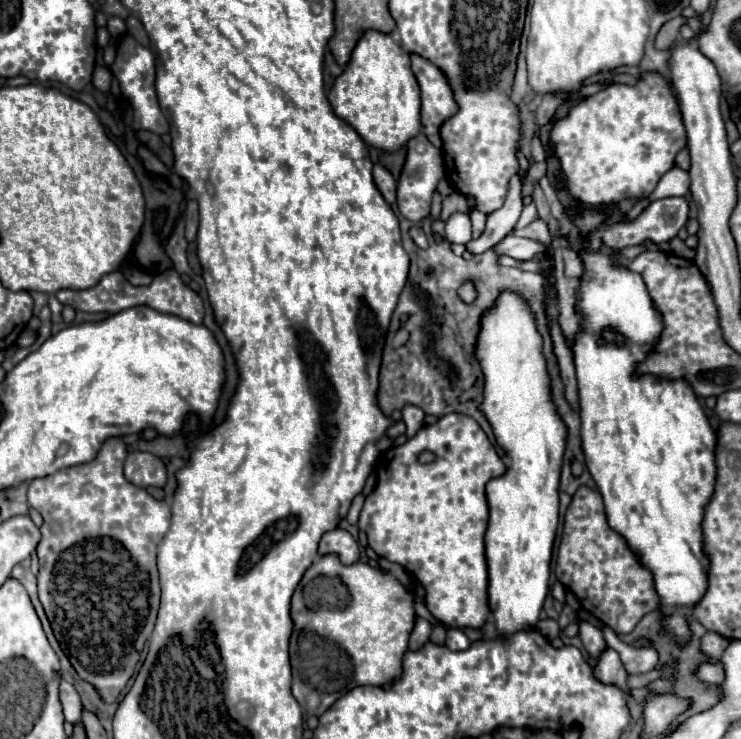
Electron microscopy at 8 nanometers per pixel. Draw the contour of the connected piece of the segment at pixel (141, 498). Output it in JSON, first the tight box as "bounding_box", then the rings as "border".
{"bounding_box":[27,438,171,704],"border":[[[111,438],[103,444],[103,450],[97,454],[97,458],[89,464],[79,464],[79,466],[71,466],[65,470],[55,472],[53,476],[47,478],[35,478],[29,482],[27,488],[27,500],[29,504],[41,512],[43,516],[43,526],[41,526],[41,542],[37,546],[37,556],[39,556],[39,600],[45,608],[45,614],[51,622],[51,628],[55,632],[55,638],[59,640],[63,652],[67,654],[69,662],[73,664],[73,668],[77,670],[77,674],[81,676],[81,680],[89,682],[95,686],[95,690],[99,692],[101,700],[105,704],[113,704],[117,700],[117,696],[121,694],[121,690],[127,686],[129,678],[135,672],[135,666],[139,662],[141,650],[145,648],[145,642],[149,640],[153,626],[155,626],[155,618],[157,618],[157,610],[159,610],[159,598],[161,598],[161,588],[159,588],[159,574],[157,574],[157,564],[155,564],[155,554],[157,554],[157,546],[161,544],[163,536],[169,530],[169,522],[171,522],[171,508],[167,502],[159,502],[153,496],[149,496],[145,490],[129,484],[123,476],[123,462],[127,456],[127,446],[121,438]]]}

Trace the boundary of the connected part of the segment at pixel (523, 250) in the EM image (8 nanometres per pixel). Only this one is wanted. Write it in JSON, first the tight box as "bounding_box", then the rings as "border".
{"bounding_box":[493,234,551,260],"border":[[[515,234],[505,236],[501,242],[497,242],[493,246],[493,250],[497,254],[507,254],[507,256],[511,256],[515,260],[533,260],[533,258],[551,254],[551,248],[549,246],[543,246],[543,244],[533,242],[529,238],[519,238]]]}

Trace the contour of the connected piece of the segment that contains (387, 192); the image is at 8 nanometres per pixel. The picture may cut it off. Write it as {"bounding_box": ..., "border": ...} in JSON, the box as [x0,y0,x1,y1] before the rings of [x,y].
{"bounding_box":[373,164,397,204],"border":[[[375,164],[375,166],[373,166],[373,182],[375,182],[375,186],[379,188],[379,192],[383,194],[383,198],[385,198],[389,204],[393,204],[395,198],[397,198],[397,194],[395,194],[397,184],[395,184],[391,172],[389,172],[387,168],[383,168],[381,164]]]}

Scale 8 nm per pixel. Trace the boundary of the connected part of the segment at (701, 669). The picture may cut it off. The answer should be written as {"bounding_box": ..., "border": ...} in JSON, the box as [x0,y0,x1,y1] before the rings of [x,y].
{"bounding_box":[695,662,725,684],"border":[[[701,662],[695,670],[695,676],[701,682],[709,682],[709,684],[723,684],[725,680],[725,670],[721,662]]]}

